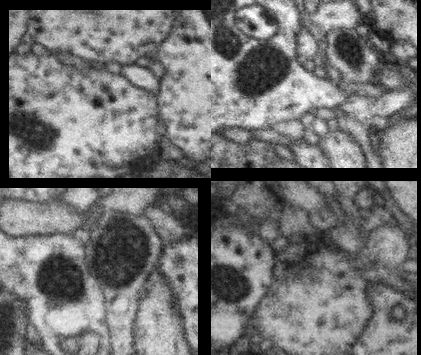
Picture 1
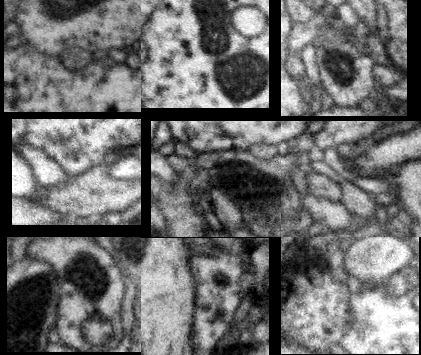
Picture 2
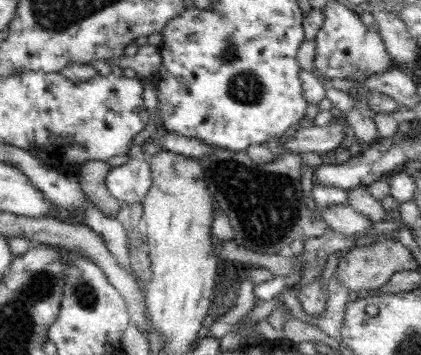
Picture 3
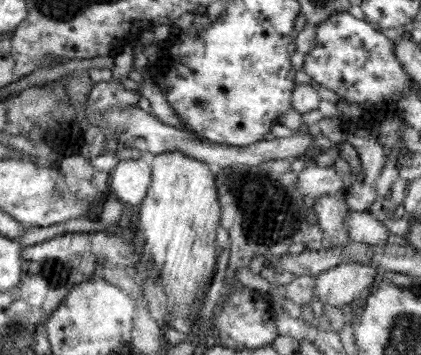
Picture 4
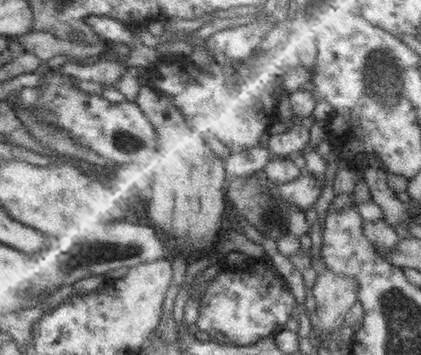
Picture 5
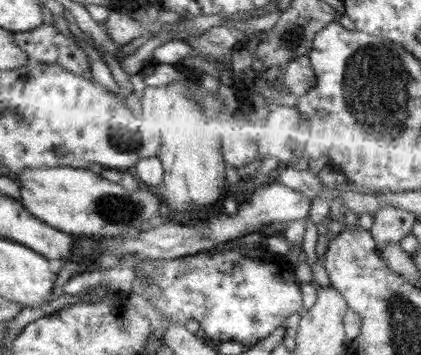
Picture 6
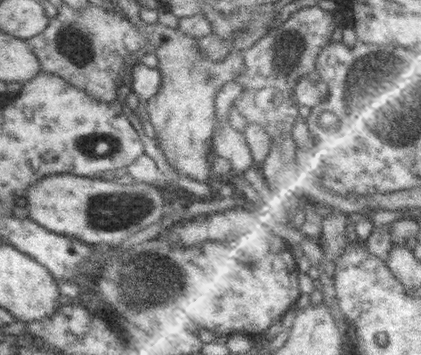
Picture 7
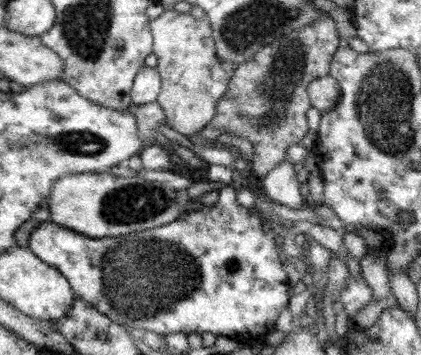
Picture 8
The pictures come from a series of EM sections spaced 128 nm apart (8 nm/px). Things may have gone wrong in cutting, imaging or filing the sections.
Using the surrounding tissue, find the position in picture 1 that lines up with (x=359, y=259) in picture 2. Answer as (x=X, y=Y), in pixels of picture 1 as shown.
(x=358, y=263)

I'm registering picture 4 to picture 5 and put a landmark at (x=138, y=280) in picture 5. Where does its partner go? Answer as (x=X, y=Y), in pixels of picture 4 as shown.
(x=134, y=283)

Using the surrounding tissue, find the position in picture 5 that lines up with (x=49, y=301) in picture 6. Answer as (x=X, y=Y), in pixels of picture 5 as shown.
(x=47, y=296)

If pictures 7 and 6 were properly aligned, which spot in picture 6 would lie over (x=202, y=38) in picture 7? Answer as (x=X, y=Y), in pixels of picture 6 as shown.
(x=201, y=32)

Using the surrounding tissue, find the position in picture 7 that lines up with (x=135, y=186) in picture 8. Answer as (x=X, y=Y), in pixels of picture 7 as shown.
(x=130, y=191)

